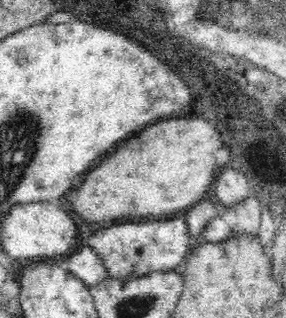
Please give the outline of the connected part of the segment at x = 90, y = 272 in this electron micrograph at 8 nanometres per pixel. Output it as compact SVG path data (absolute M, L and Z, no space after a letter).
M90 247L72 251L65 259L65 267L72 276L79 278L86 286L92 287L108 277L108 270Z

